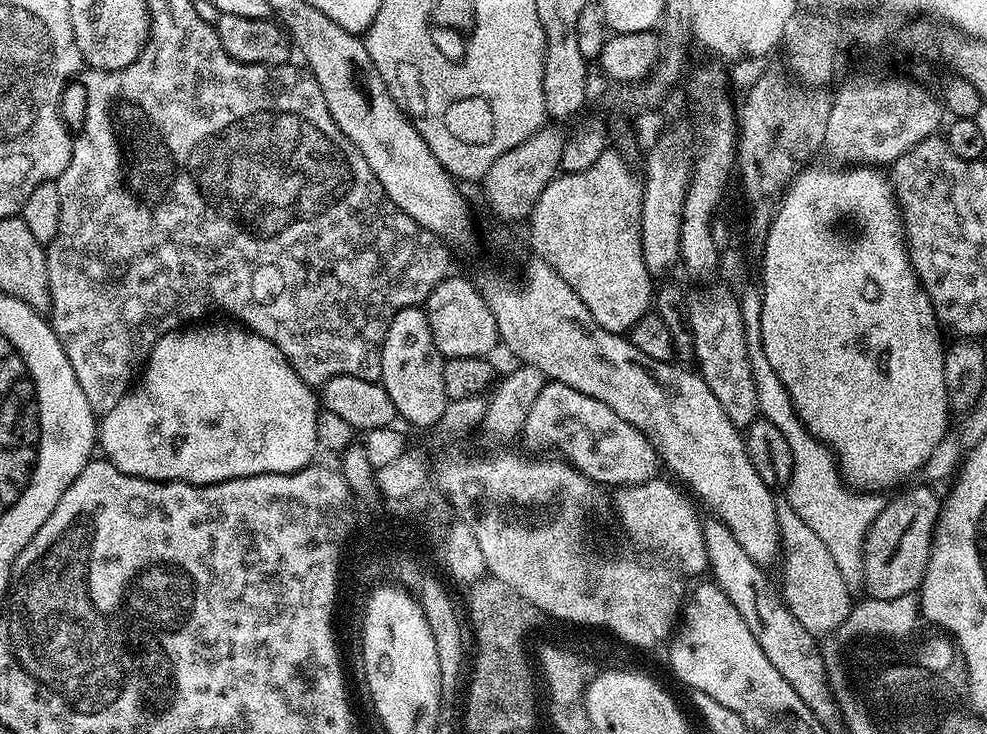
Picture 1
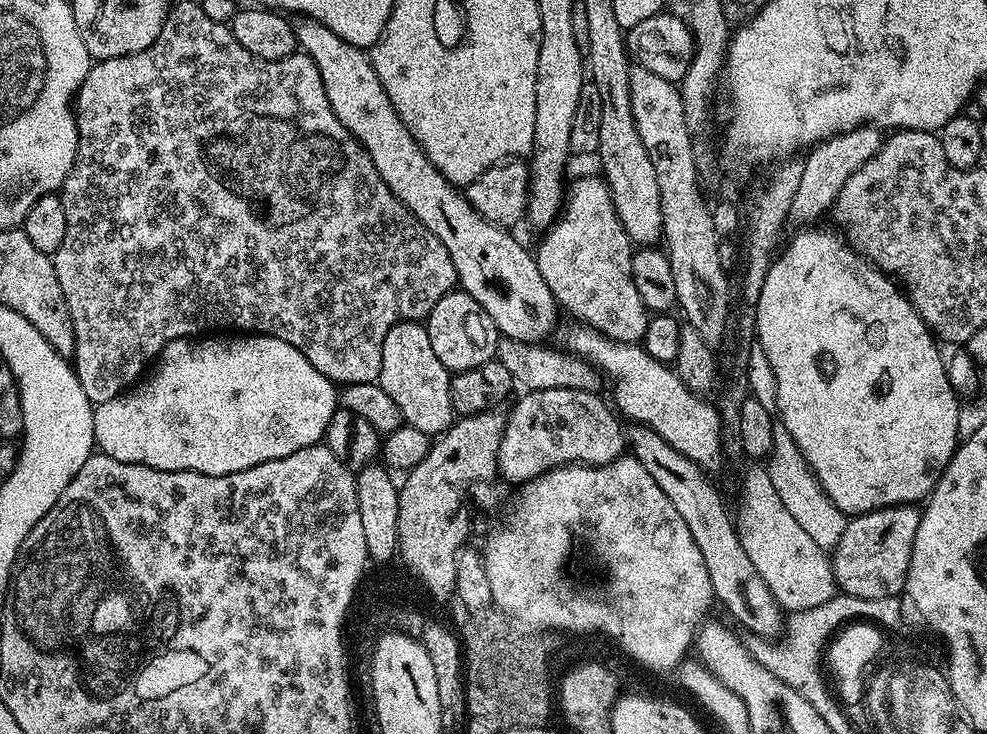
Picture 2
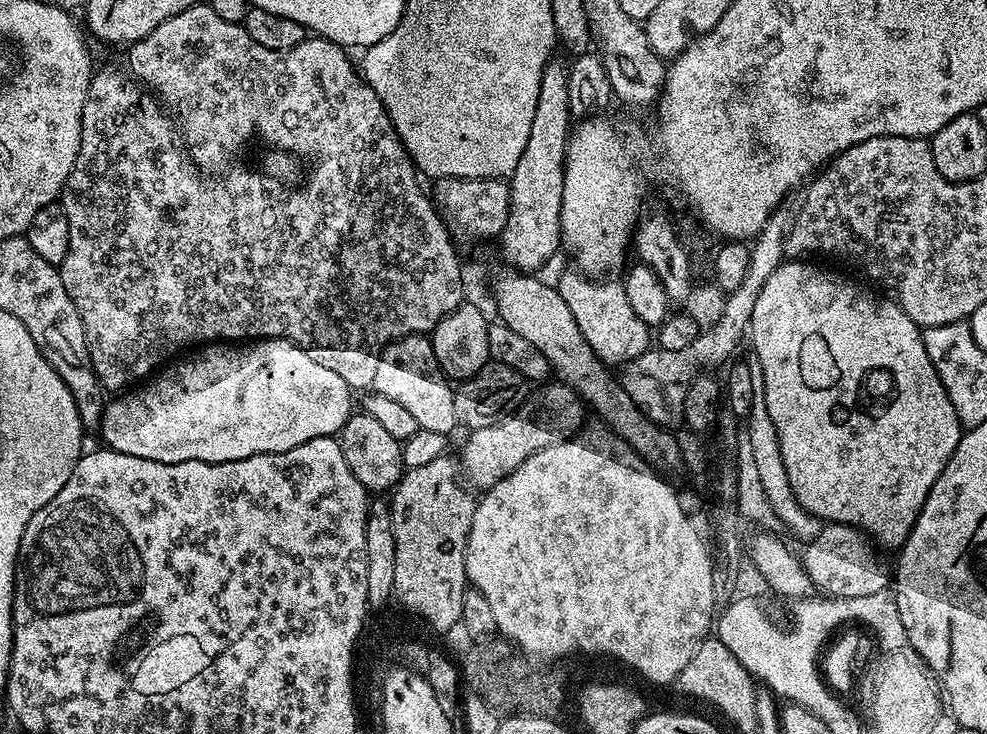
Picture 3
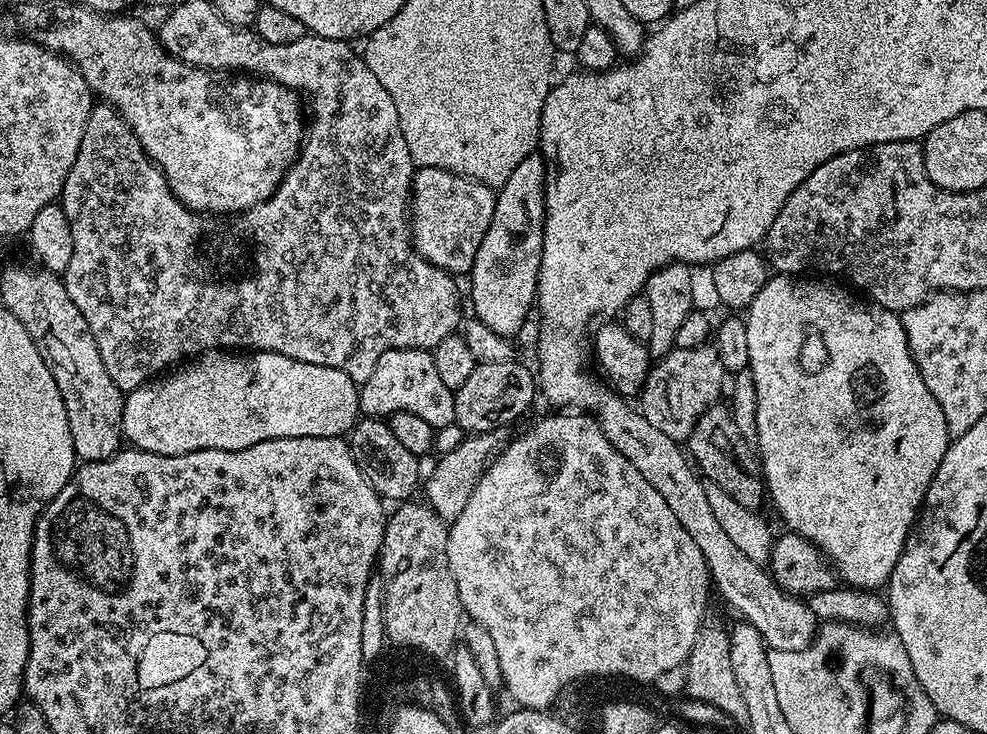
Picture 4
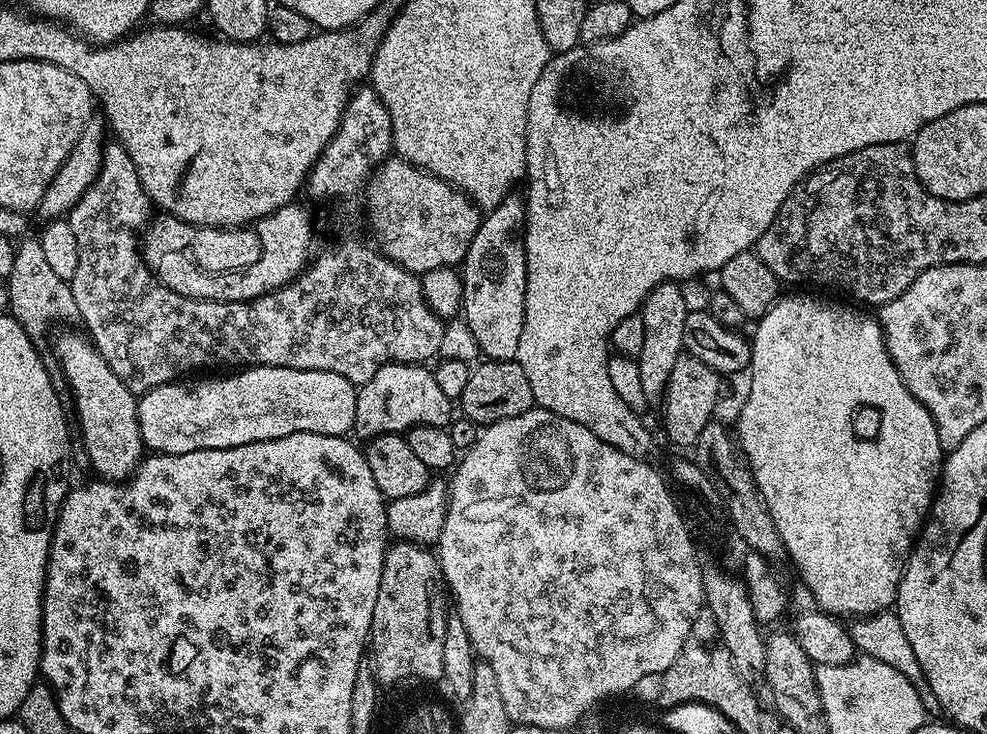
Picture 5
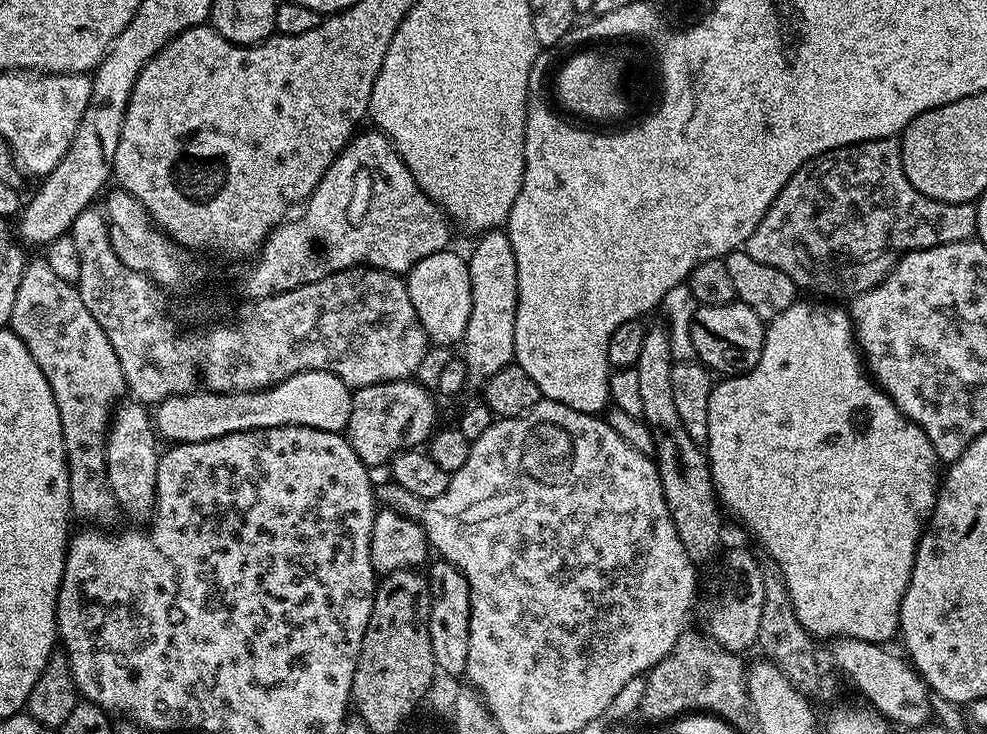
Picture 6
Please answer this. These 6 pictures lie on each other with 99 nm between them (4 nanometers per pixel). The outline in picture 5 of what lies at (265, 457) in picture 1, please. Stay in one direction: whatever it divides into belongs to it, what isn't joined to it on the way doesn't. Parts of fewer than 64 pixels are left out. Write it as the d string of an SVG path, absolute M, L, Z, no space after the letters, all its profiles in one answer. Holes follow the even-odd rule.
M257 364L224 375L228 376L216 376L213 380L200 380L192 385L184 384L185 382L163 384L143 393L139 397L136 409L145 449L156 454L173 456L190 454L194 450L233 448L258 442L262 438L260 416L265 416L268 420L277 420L284 430L313 432L327 436L347 437L356 427L357 385L333 372L311 372Z

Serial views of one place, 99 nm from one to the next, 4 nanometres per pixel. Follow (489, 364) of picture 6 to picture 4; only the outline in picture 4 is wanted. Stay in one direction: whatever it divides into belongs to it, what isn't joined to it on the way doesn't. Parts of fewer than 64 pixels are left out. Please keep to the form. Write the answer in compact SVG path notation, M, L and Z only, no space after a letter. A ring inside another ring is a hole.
M533 154L522 158L522 162L518 162L518 167L512 171L510 178L506 178L506 182L500 185L496 192L496 205L494 206L494 218L490 218L490 230L486 230L486 238L482 238L482 246L478 246L478 254L474 257L474 266L470 273L472 279L472 308L475 319L484 323L500 336L507 338L515 338L524 328L524 323L528 320L528 311L533 311L536 302L536 287L540 281L540 263L542 262L542 242L544 241L544 184L548 181L548 165L545 157L540 154Z

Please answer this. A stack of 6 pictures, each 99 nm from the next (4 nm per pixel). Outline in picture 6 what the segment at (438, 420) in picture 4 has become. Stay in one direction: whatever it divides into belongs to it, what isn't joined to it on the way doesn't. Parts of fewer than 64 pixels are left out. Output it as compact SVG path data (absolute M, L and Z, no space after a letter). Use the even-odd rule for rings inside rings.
M415 379L391 380L353 391L350 418L346 429L348 445L363 464L376 470L405 450L416 450L431 437L436 424L433 393Z

